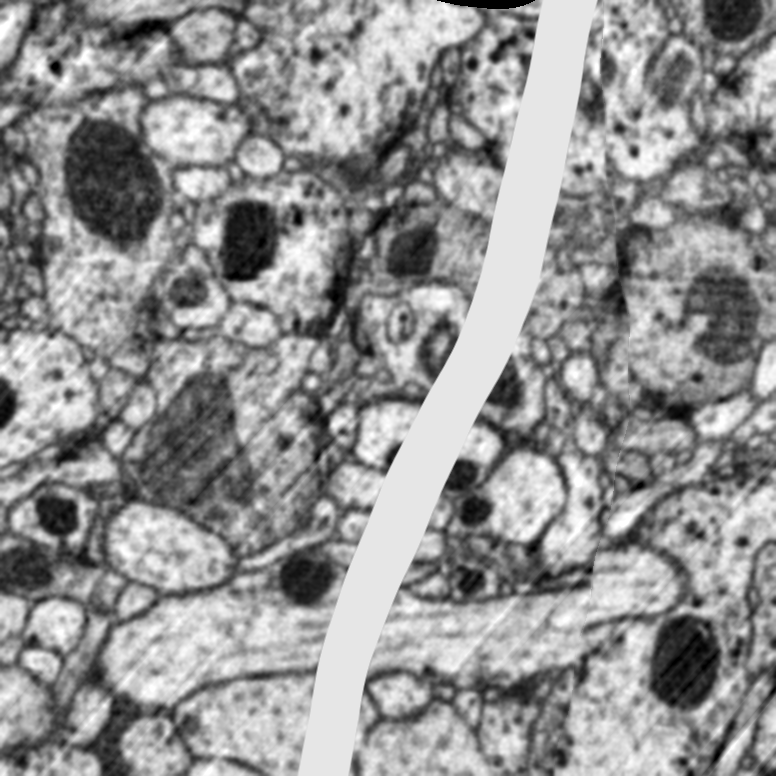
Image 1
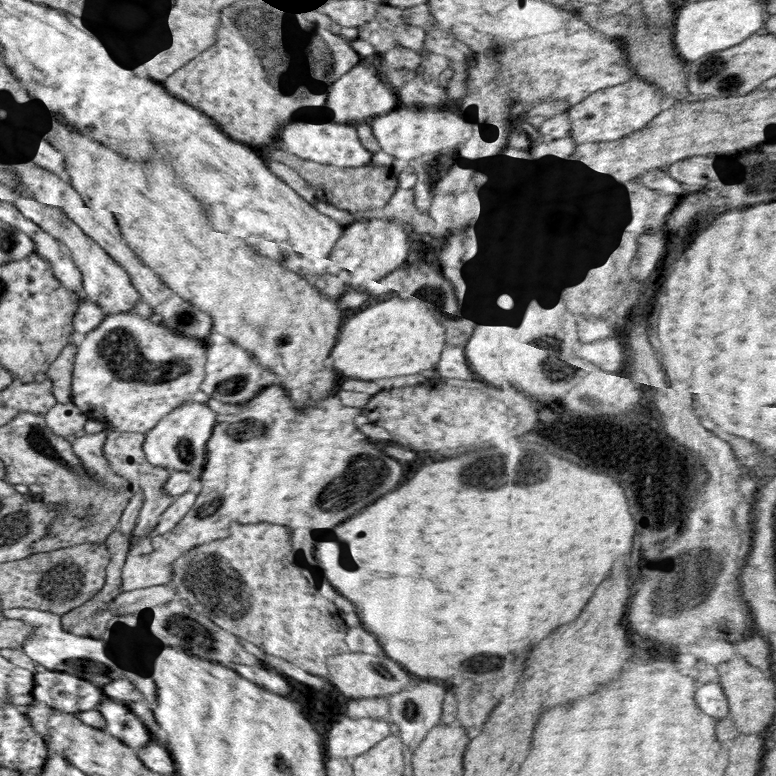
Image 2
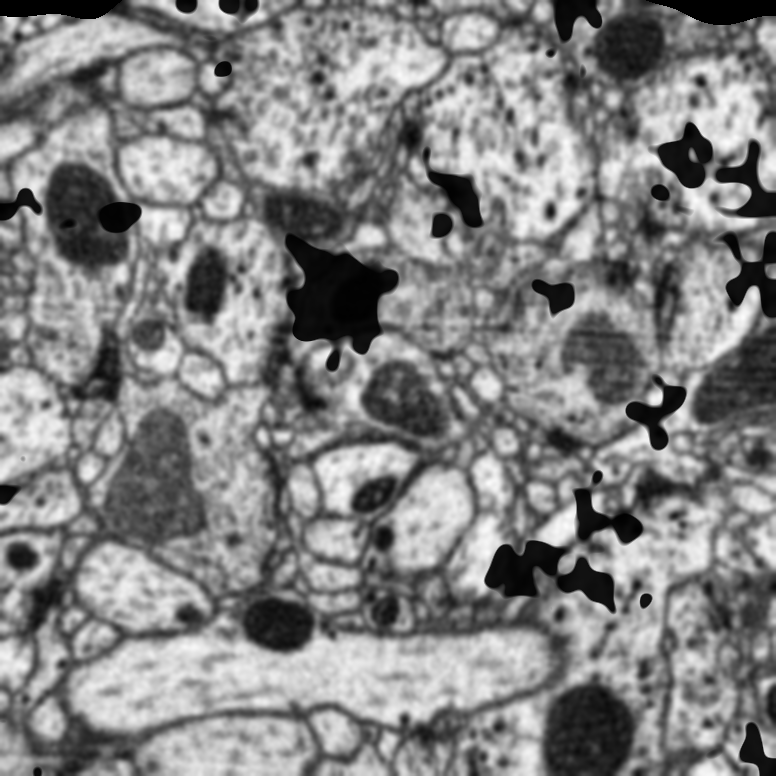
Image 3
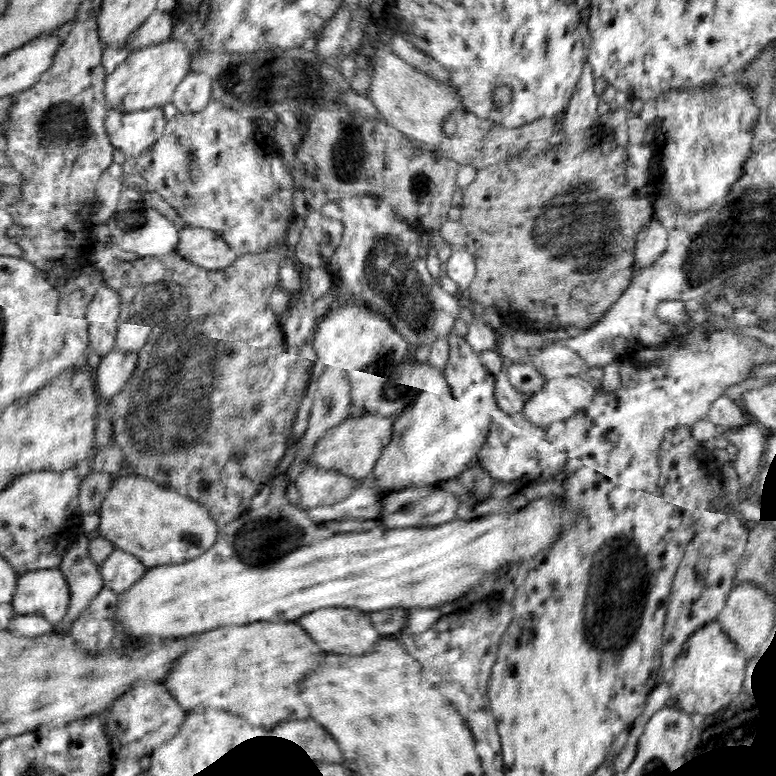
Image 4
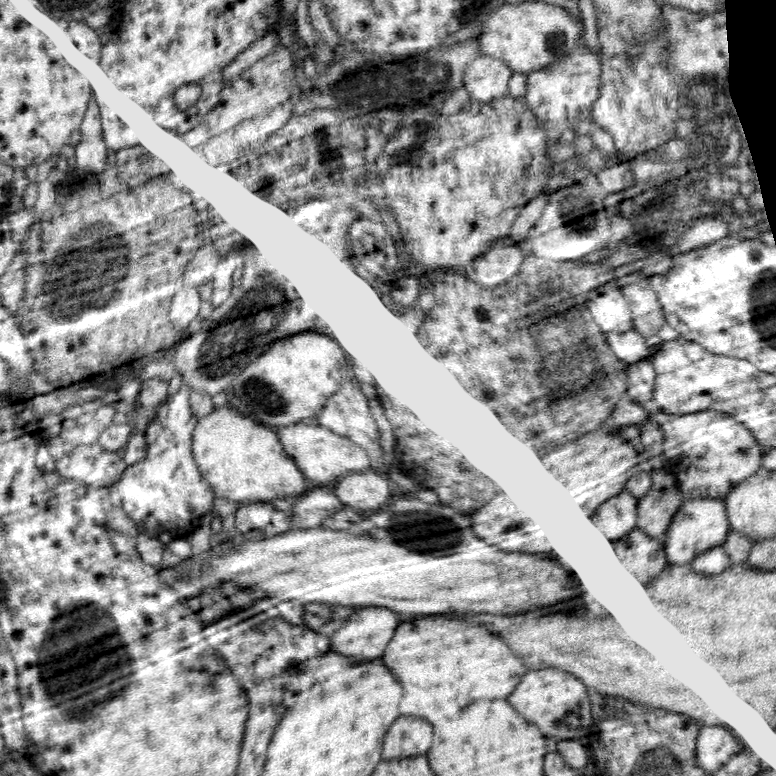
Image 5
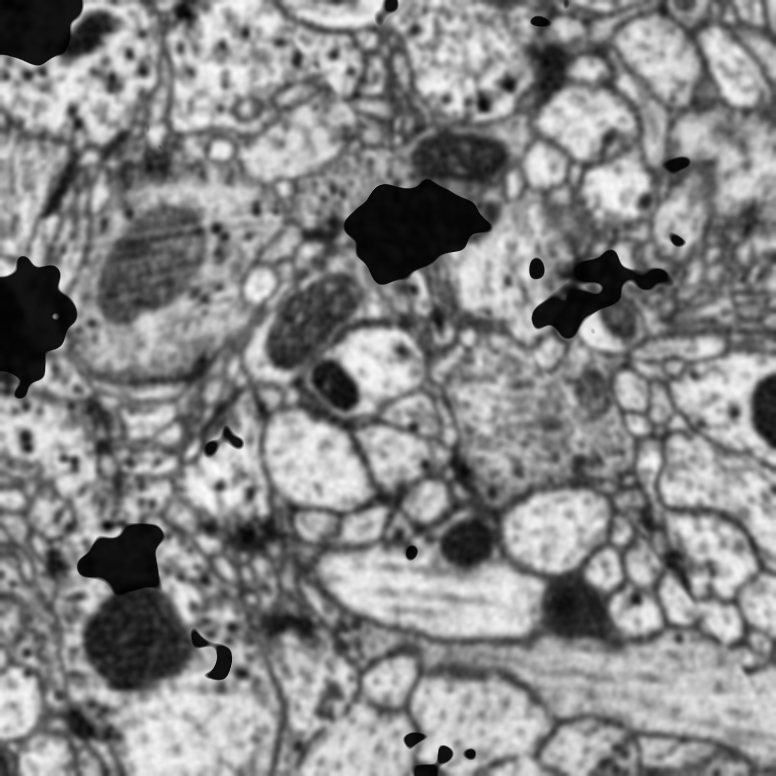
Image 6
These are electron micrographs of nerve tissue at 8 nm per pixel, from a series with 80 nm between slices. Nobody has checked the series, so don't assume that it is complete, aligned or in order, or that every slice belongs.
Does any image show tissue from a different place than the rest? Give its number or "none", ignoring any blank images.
2

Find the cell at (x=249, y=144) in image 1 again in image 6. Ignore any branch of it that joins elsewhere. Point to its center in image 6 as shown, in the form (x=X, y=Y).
(x=544, y=166)

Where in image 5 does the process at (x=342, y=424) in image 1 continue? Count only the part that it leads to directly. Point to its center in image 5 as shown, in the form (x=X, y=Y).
(x=348, y=416)

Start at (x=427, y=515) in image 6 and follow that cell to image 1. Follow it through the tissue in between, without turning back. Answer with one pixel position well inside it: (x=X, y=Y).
(x=357, y=526)

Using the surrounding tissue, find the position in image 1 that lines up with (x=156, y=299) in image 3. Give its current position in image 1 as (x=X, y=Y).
(x=193, y=255)

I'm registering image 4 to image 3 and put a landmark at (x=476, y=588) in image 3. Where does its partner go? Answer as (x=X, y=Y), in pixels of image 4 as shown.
(x=515, y=468)

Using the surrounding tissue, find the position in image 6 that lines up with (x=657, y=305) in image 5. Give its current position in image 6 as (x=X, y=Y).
(x=671, y=399)

